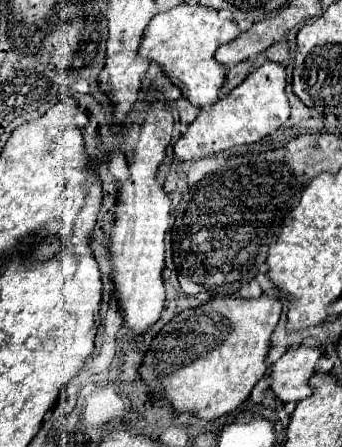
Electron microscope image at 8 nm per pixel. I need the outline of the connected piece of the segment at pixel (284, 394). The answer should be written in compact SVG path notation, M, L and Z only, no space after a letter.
M299 345L291 347L277 363L271 367L271 391L281 403L297 403L311 395L309 377L313 367L321 357L319 347Z

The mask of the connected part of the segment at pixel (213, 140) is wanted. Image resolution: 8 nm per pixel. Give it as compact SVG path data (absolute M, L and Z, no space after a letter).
M265 61L259 69L251 71L241 85L237 85L227 97L219 99L209 111L201 111L199 117L189 125L187 133L179 137L173 145L175 159L171 169L177 169L187 159L207 157L219 151L227 151L235 145L255 143L265 135L279 129L289 117L289 101L285 95L285 67L275 65L273 61Z

